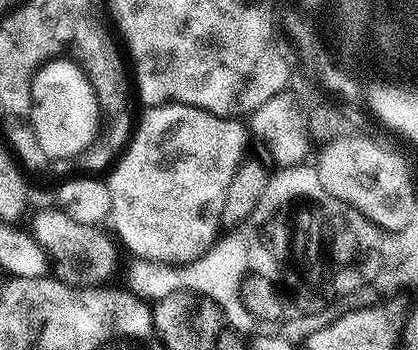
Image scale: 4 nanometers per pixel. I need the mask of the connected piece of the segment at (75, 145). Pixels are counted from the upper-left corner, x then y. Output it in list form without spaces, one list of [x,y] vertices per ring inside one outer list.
[[[60,59],[51,61],[48,65],[42,65],[35,70],[35,78],[32,83],[32,105],[29,114],[29,124],[35,129],[37,140],[41,143],[41,148],[45,155],[52,162],[78,159],[100,135],[101,132],[101,110],[99,107],[99,97],[95,94],[95,89],[89,83],[89,79],[83,70],[73,61]]]

